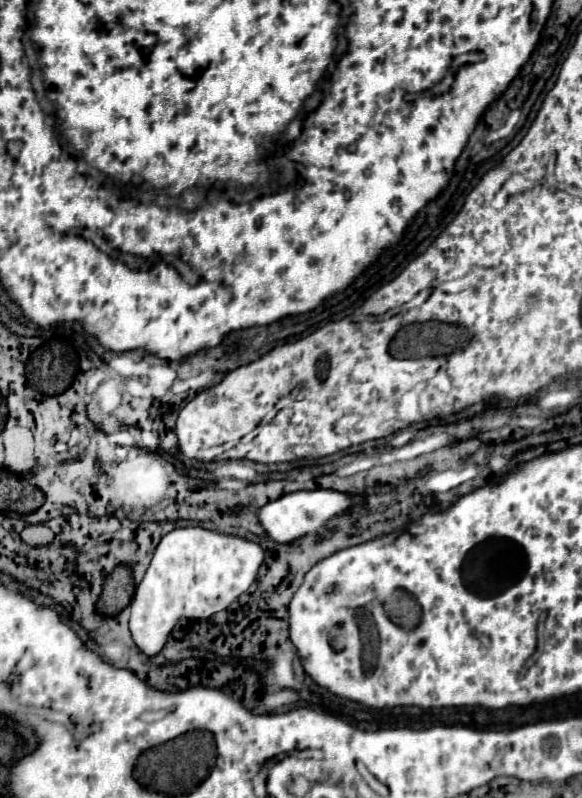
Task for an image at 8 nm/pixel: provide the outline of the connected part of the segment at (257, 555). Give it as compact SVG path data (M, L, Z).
M180 527L164 535L130 603L130 633L140 653L146 657L158 655L178 619L208 619L224 611L252 585L262 561L262 547L242 537L222 535L204 527Z

